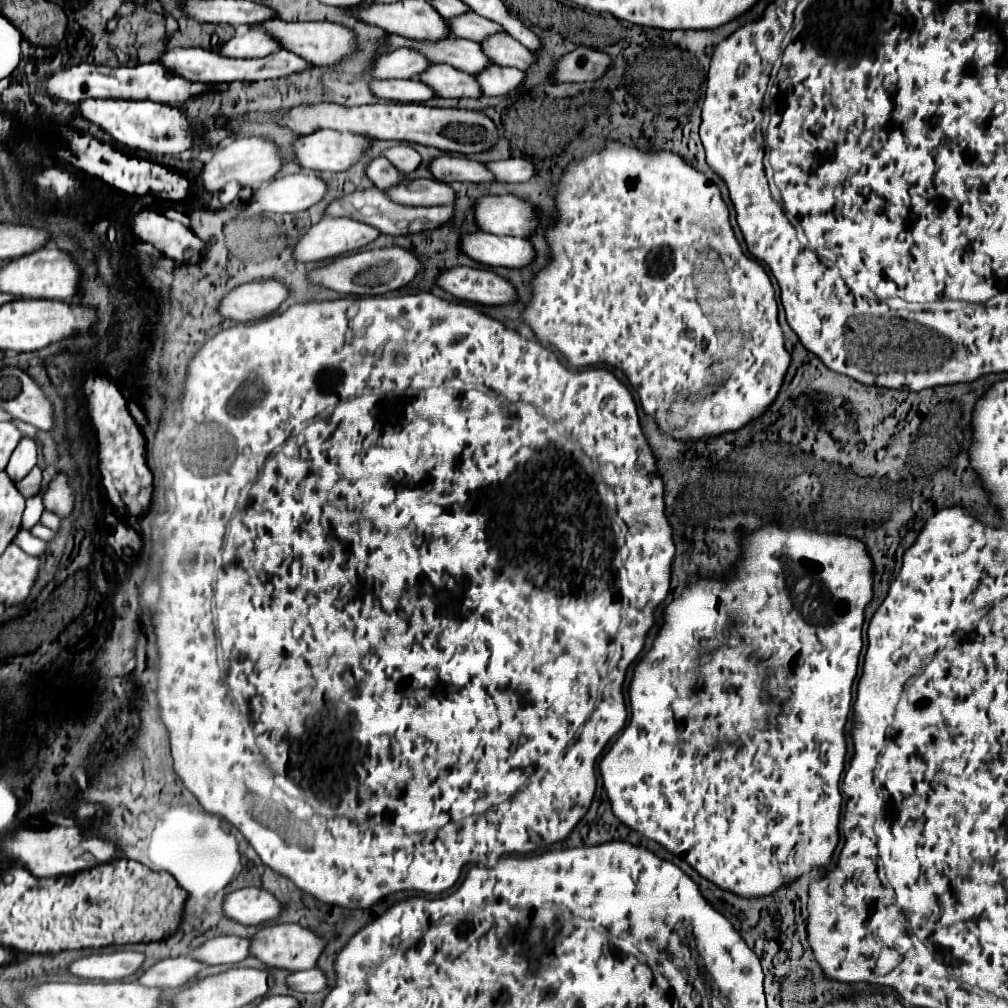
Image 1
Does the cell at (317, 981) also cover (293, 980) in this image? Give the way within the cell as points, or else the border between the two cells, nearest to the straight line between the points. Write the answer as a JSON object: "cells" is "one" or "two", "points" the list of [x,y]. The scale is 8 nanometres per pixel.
{"cells":"one","points":[[305,978]]}

